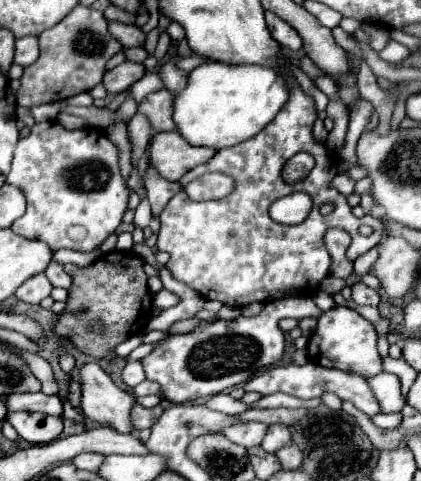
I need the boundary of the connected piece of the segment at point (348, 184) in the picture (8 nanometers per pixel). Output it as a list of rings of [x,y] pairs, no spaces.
[[[346,172],[344,174],[338,174],[334,180],[332,180],[332,186],[338,190],[338,192],[342,192],[342,194],[352,194],[354,192],[354,186],[356,186],[356,180],[352,180]]]

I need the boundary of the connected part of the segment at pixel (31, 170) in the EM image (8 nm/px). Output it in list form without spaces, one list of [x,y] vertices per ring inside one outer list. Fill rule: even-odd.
[[[60,122],[34,124],[26,138],[20,138],[8,184],[20,188],[28,202],[28,214],[10,228],[24,238],[44,240],[52,252],[68,248],[90,252],[118,230],[128,206],[128,190],[118,168],[118,150],[94,128],[66,130]]]

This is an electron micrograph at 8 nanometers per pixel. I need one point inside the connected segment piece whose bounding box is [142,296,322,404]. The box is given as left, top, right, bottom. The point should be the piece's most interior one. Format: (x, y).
(218, 354)

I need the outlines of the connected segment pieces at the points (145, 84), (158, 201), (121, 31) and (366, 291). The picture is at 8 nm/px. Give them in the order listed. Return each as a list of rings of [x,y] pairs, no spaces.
[[[156,73],[145,74],[138,82],[130,88],[132,96],[139,104],[146,95],[164,89],[164,84]]]
[[[152,167],[146,169],[144,186],[147,190],[147,197],[154,216],[160,216],[160,212],[164,210],[164,206],[168,204],[168,200],[180,190],[180,184],[168,182],[168,180],[160,178],[160,176],[152,170]]]
[[[110,22],[108,30],[112,32],[112,36],[122,42],[124,48],[132,48],[132,46],[144,46],[146,42],[146,34],[138,28],[138,26],[128,26],[128,24],[120,24],[120,22]]]
[[[356,282],[356,284],[352,286],[352,300],[354,300],[356,304],[378,306],[378,302],[380,302],[380,294],[378,294],[376,290],[368,288],[366,284],[362,284],[362,282]]]

